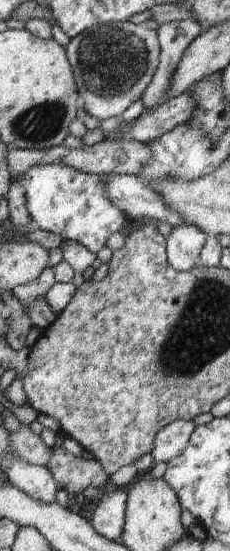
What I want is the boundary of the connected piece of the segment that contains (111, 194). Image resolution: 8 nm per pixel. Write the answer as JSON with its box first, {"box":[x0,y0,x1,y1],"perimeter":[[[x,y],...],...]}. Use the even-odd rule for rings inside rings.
{"box":[104,174,190,229],"perimeter":[[[110,174],[104,181],[104,189],[108,200],[117,209],[124,211],[128,219],[156,219],[158,223],[168,223],[172,229],[190,225],[176,211],[172,211],[172,207],[168,207],[151,186],[134,175]]]}

